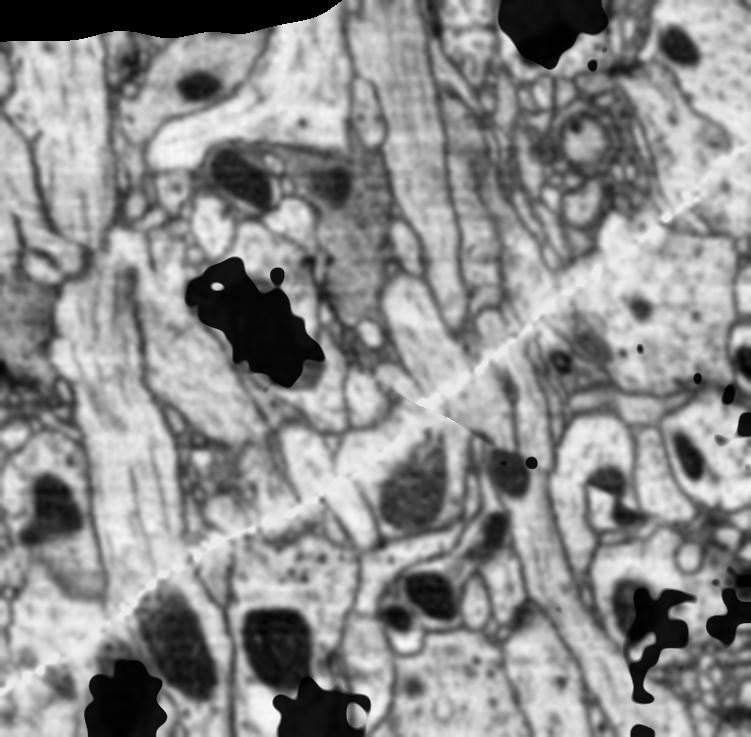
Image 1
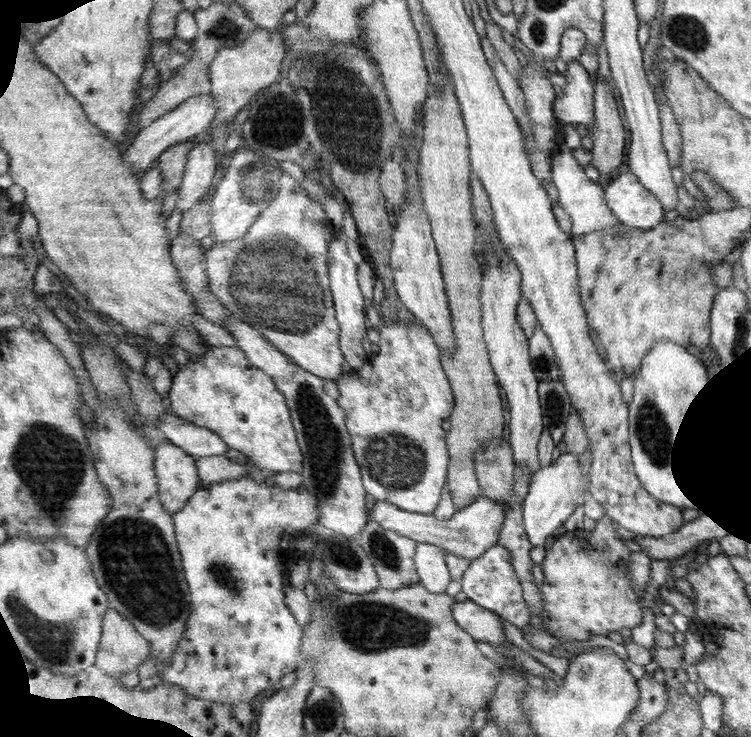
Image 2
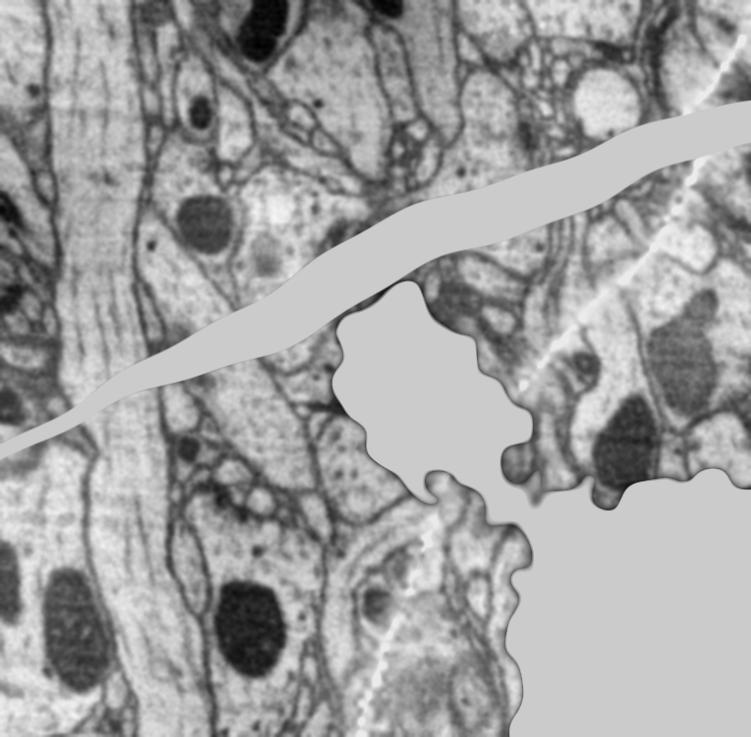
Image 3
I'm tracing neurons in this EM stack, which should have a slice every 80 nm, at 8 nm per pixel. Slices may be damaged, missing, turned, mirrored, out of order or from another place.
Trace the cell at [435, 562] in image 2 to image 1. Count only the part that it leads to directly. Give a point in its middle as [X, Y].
[477, 605]

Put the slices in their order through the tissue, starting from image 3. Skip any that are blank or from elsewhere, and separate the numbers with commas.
3, 1, 2

